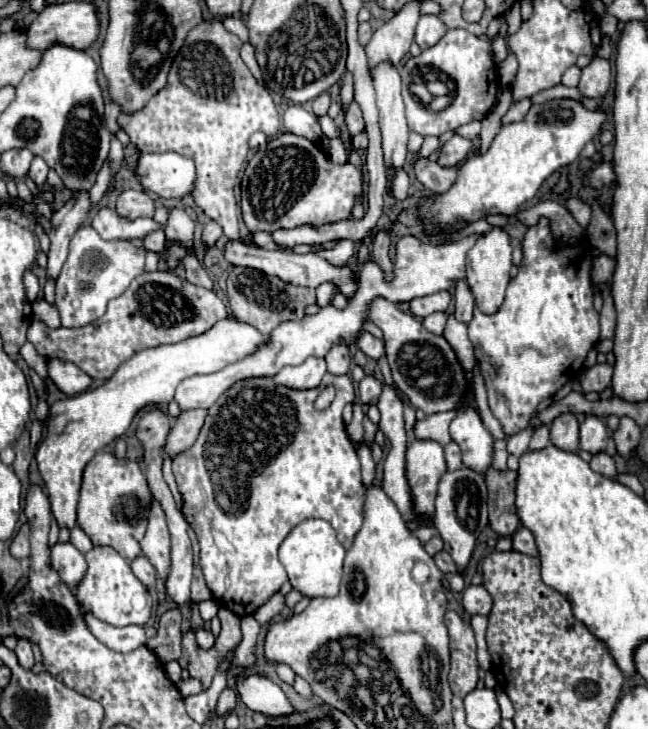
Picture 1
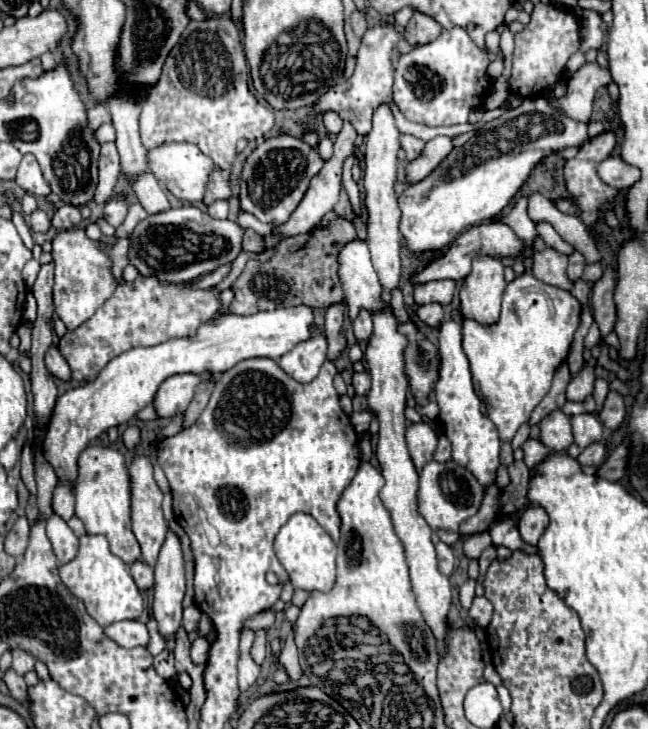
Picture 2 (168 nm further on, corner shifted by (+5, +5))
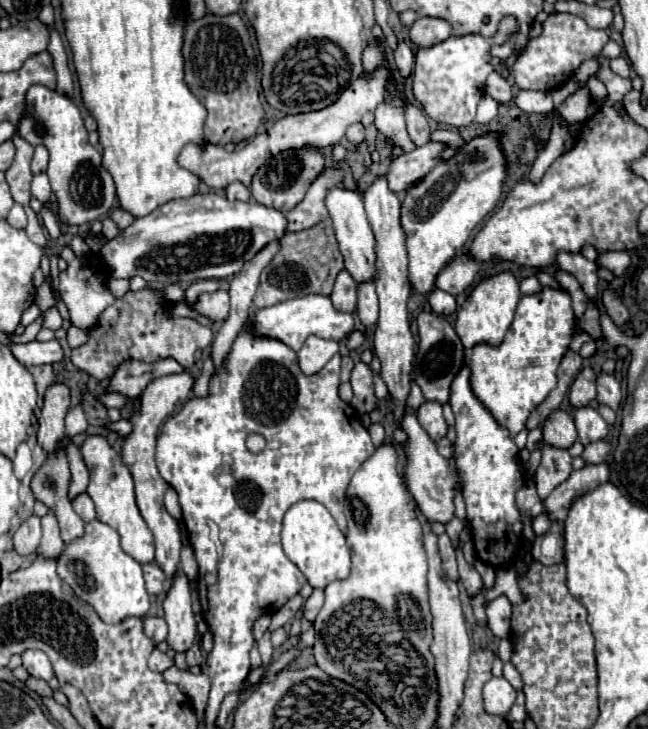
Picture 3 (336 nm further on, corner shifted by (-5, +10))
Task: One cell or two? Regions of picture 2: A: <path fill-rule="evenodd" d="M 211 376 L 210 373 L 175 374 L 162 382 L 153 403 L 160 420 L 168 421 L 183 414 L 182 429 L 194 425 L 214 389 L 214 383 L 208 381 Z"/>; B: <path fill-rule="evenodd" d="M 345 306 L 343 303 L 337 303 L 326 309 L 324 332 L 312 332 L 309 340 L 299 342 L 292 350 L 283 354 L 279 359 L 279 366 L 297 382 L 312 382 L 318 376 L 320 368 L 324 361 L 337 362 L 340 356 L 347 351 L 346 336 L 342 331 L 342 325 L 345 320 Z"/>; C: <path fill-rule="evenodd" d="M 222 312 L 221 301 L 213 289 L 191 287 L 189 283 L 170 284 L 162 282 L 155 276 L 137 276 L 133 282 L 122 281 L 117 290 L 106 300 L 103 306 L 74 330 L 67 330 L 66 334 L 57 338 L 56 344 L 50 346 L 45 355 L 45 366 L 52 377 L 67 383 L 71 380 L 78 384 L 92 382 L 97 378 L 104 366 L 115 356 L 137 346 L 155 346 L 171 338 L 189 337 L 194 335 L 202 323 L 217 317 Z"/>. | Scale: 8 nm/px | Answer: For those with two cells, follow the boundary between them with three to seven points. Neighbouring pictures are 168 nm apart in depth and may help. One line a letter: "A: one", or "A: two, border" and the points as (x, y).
A: two, border (201, 374), (203, 380), (183, 413)
B: two, border (323, 333), (326, 341), (327, 360)
C: two, border (56, 344), (58, 351), (69, 367), (72, 379)

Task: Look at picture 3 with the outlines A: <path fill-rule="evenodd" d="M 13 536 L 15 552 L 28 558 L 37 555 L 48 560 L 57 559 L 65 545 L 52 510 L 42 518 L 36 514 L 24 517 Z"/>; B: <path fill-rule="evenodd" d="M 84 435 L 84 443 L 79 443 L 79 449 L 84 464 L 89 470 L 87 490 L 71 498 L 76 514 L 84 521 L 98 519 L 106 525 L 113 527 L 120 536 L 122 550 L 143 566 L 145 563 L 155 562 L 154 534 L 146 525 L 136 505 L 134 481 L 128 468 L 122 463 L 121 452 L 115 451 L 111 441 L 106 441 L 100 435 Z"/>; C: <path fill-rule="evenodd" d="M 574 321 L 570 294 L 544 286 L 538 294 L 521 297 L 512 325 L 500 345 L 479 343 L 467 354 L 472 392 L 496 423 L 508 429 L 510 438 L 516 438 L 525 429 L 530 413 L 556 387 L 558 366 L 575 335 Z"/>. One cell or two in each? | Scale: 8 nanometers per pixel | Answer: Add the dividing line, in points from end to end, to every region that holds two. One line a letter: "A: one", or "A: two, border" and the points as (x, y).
A: two, border (41, 518), (40, 528), (42, 534), (36, 554)
B: two, border (86, 490), (94, 506), (95, 518)
C: one

